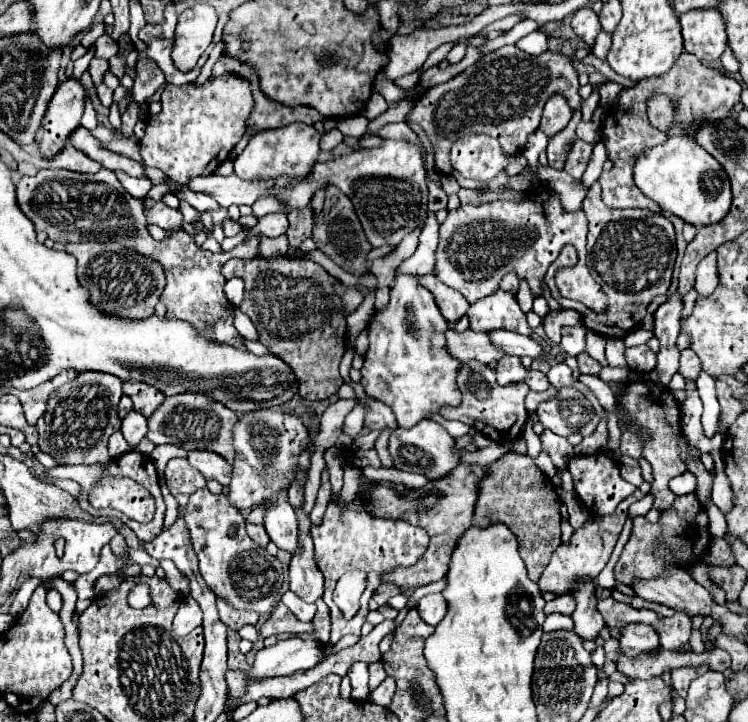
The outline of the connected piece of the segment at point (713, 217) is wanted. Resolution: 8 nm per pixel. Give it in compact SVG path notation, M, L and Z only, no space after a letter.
M672 136L666 142L642 152L634 164L634 184L662 210L682 218L692 226L720 222L732 204L730 180L722 166L686 136Z

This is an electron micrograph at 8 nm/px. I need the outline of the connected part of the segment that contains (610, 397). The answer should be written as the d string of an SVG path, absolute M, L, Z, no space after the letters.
M580 374L578 380L580 380L582 384L586 384L586 386L596 394L598 404L600 404L606 412L612 412L612 414L614 414L614 408L618 408L618 404L616 404L616 398L614 398L614 394L612 394L612 390L610 390L610 386L608 386L606 382L602 382L598 376L590 376L590 374Z

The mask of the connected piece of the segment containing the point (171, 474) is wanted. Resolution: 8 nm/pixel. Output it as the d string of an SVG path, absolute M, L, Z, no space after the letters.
M174 458L166 466L166 486L170 494L178 500L182 508L186 508L186 502L192 492L206 486L206 480L198 476L198 472L186 462L186 458Z

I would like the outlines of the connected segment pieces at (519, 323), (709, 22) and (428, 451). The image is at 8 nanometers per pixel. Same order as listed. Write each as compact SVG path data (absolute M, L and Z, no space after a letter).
M498 290L492 296L474 302L466 316L470 320L470 330L474 332L510 330L522 336L532 336L526 314L520 310L516 296L504 290Z
M692 10L680 14L684 50L698 60L718 60L726 50L724 22L716 10Z
M422 420L410 430L396 428L390 434L390 454L394 460L394 466L404 472L416 472L424 474L428 480L440 480L442 476L448 476L458 464L462 454L456 452L456 440L436 422Z

